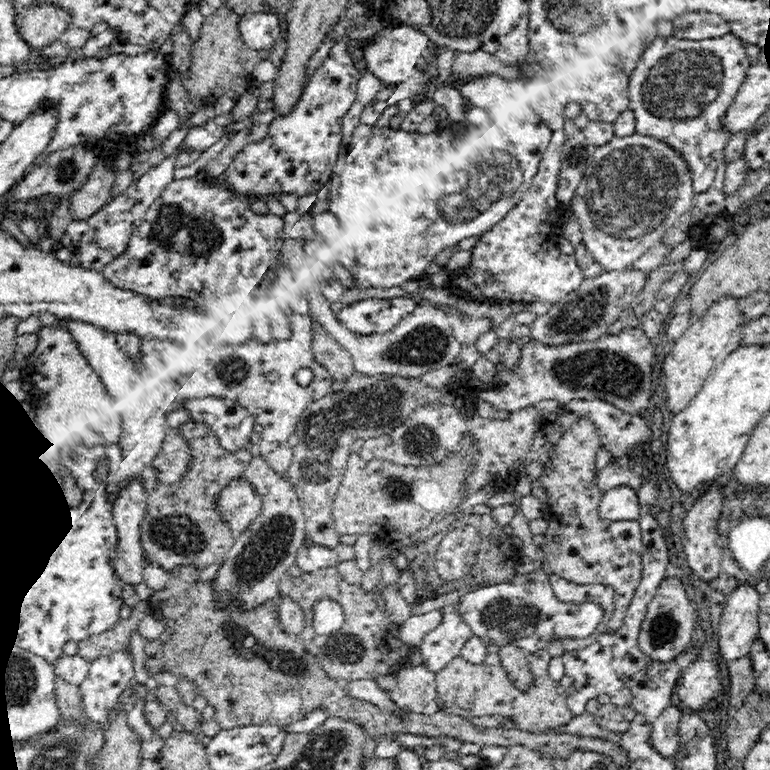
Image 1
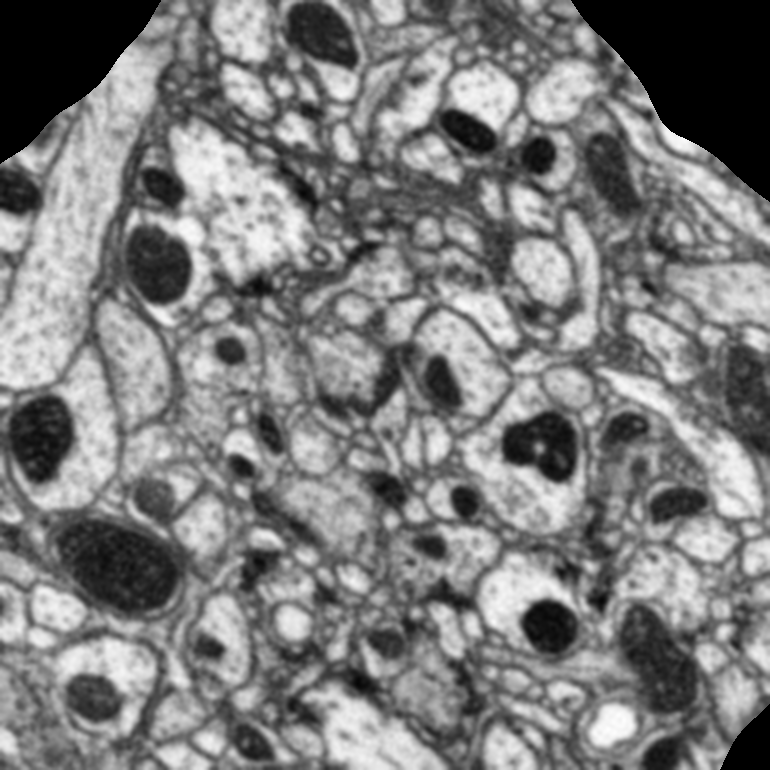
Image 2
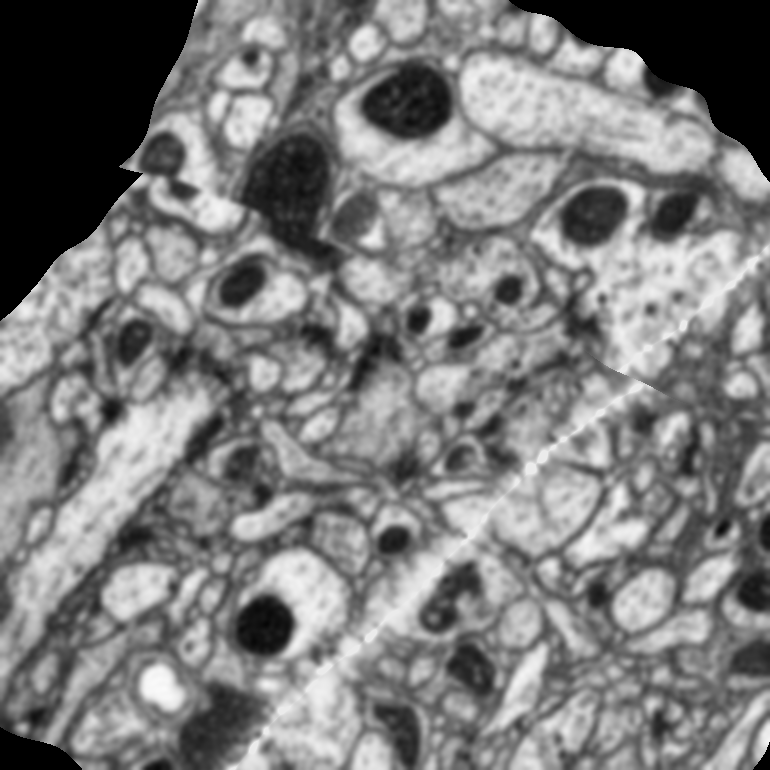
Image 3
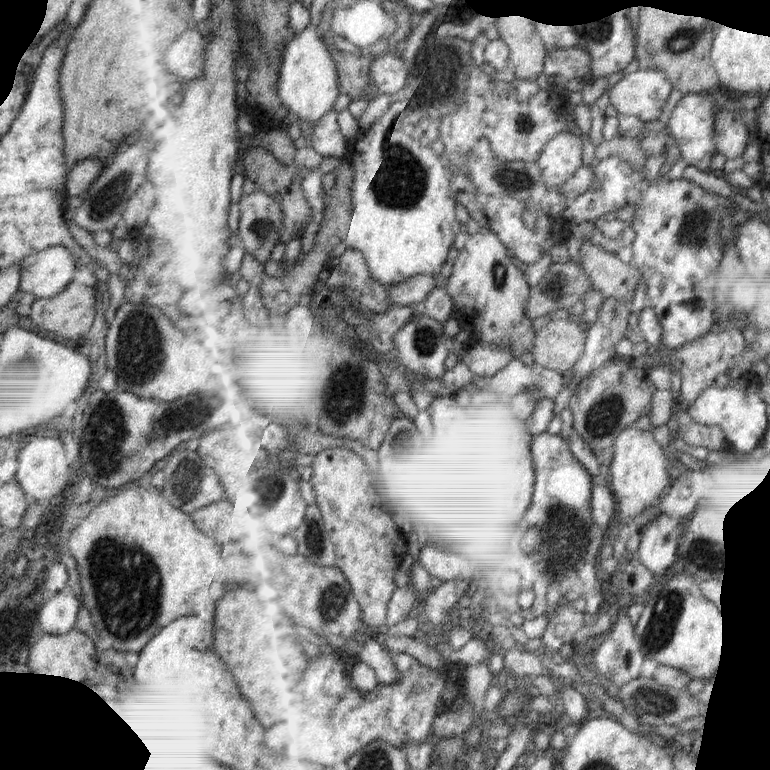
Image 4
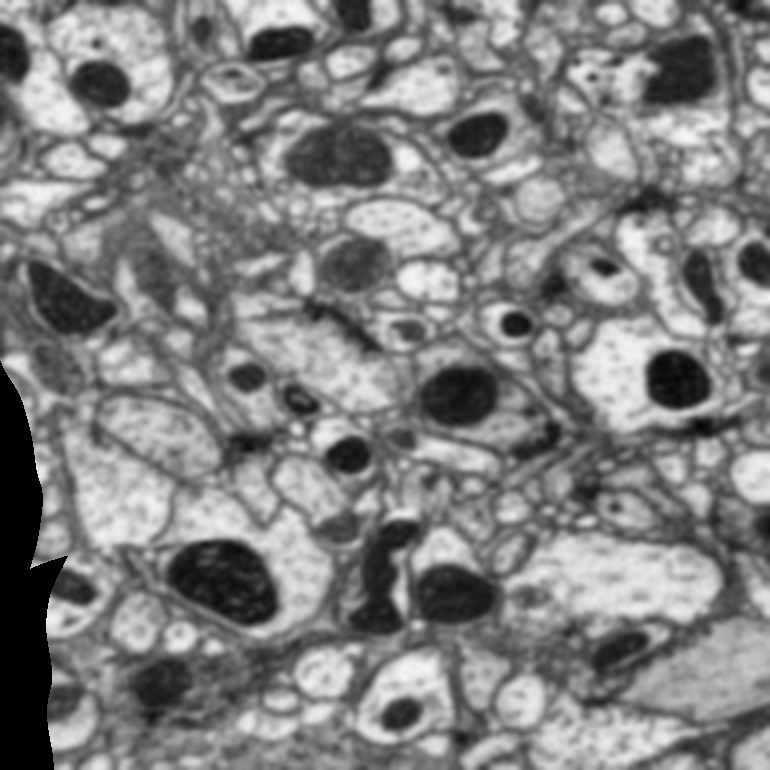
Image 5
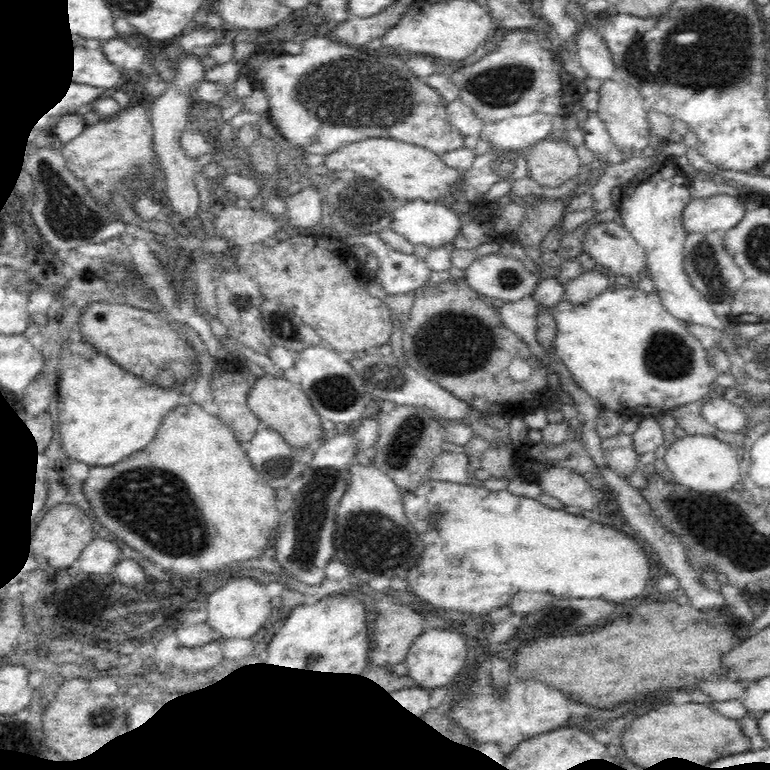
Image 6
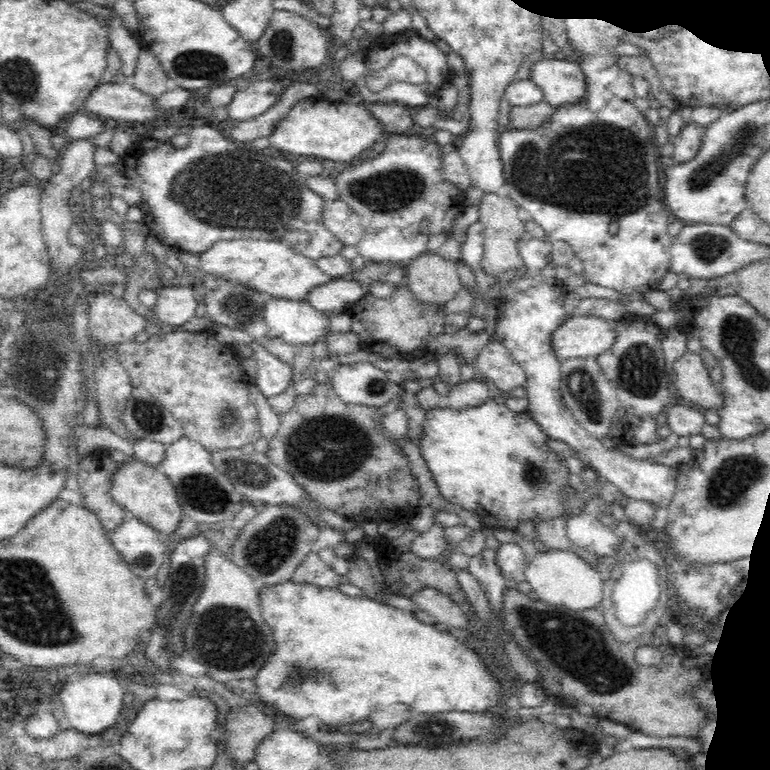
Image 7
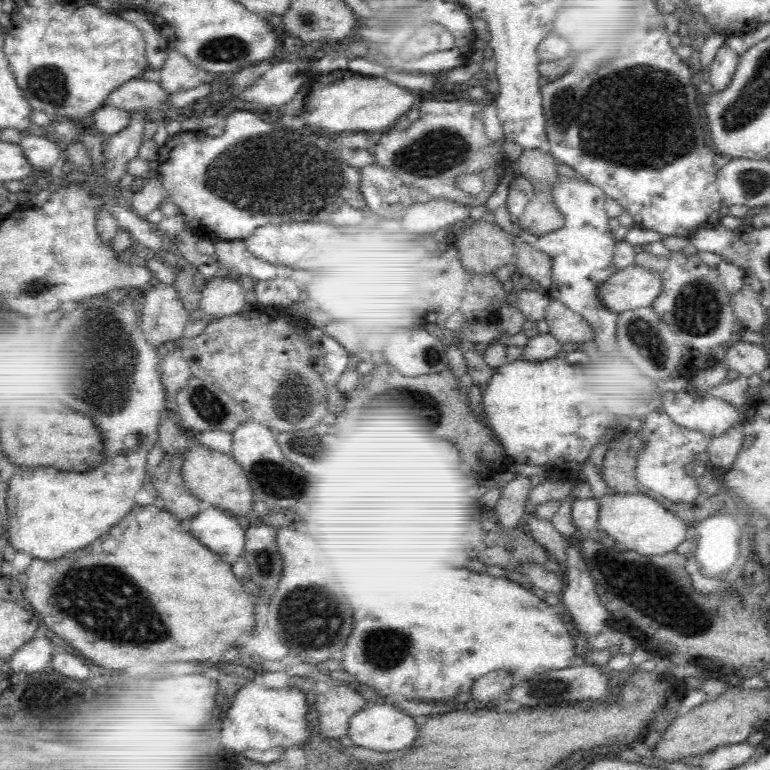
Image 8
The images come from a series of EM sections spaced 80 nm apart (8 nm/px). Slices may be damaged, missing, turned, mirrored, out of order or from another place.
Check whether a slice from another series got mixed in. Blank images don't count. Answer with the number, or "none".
1

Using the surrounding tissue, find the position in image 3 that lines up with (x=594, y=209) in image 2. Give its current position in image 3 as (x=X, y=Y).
(x=701, y=650)

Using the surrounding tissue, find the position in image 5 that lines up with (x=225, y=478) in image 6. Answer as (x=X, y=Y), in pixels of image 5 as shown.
(x=289, y=545)

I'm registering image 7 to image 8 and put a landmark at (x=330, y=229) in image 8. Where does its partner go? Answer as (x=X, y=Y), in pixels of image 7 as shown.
(x=281, y=251)

